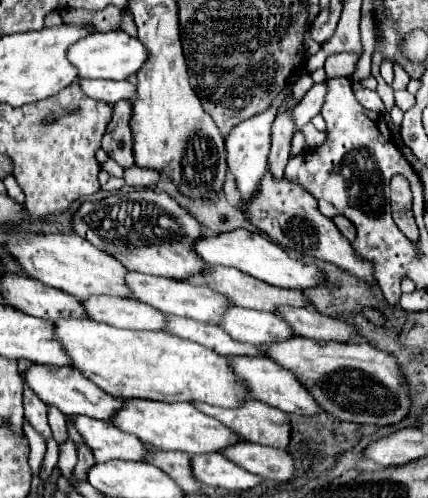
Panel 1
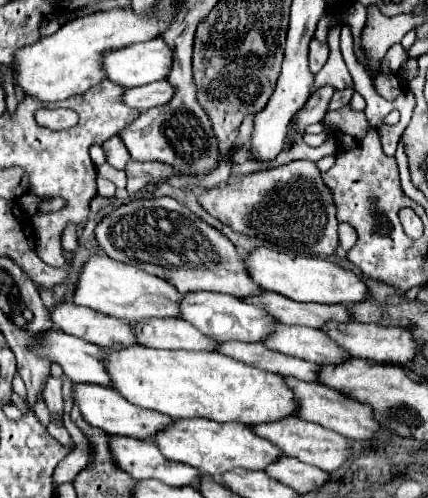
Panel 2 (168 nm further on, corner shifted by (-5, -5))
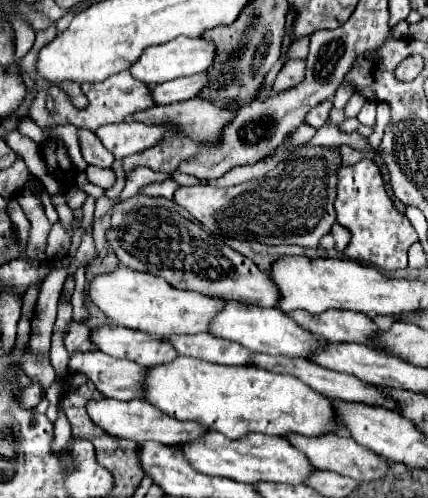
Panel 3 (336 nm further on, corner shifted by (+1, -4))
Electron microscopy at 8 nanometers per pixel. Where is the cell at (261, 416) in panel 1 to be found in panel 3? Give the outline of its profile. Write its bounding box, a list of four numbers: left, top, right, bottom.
[286,434,388,482]

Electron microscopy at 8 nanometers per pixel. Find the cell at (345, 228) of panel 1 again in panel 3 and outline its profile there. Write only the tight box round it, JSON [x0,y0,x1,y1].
[332,224,352,252]

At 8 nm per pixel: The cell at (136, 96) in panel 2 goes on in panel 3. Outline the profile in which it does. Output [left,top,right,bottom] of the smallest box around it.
[152,74,210,104]

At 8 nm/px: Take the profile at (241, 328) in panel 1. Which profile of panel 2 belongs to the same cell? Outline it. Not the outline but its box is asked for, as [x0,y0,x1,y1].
[262,323,350,365]

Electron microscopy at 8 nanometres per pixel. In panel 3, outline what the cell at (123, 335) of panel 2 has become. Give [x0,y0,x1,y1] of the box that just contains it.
[92,326,178,368]

